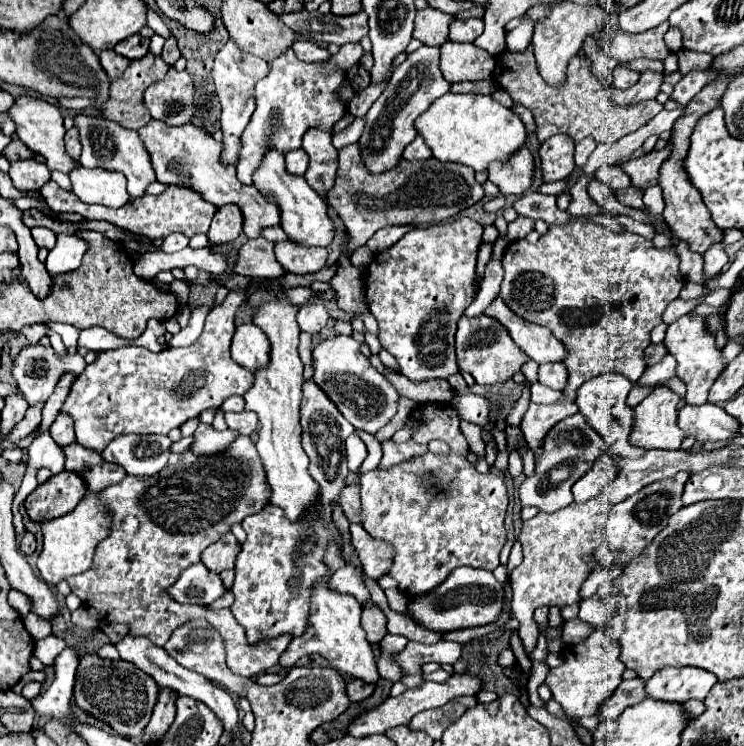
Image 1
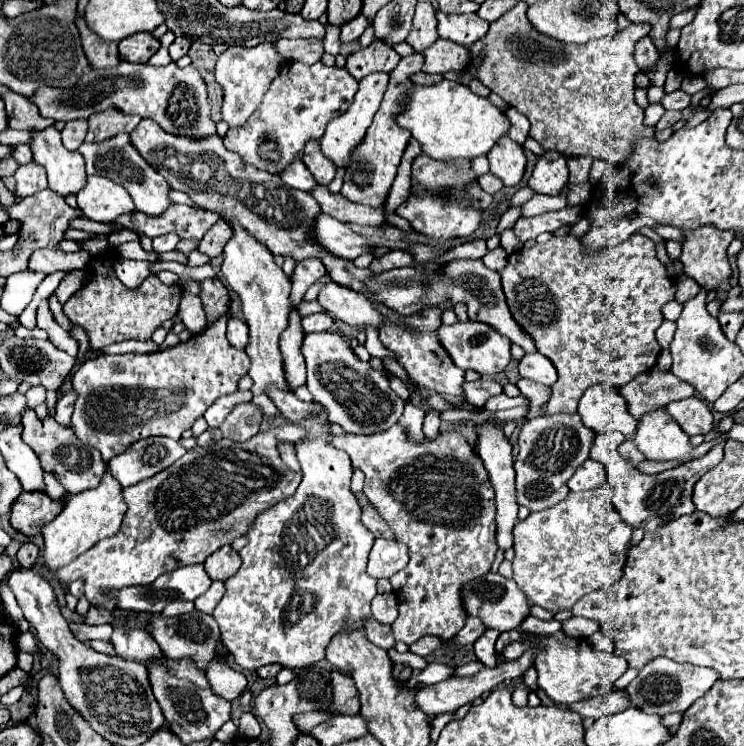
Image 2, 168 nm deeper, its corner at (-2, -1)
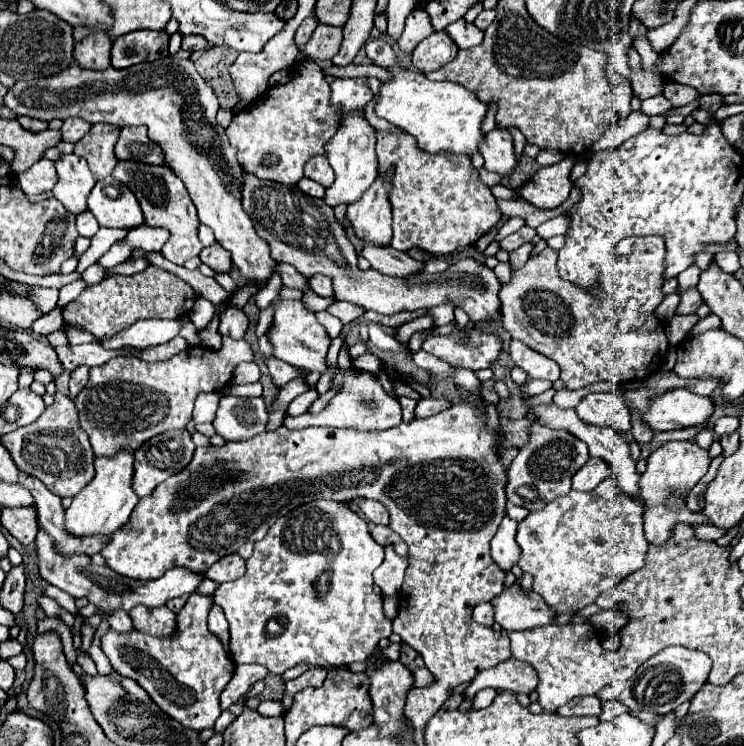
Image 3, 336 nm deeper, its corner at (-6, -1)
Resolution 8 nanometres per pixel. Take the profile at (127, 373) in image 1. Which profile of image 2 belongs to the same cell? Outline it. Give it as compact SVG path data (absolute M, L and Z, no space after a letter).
M223 314L213 324L209 324L195 338L181 342L173 348L165 348L153 354L119 354L119 356L99 356L87 360L73 376L73 388L77 392L75 412L71 418L71 428L77 424L77 438L83 444L97 448L107 462L111 456L127 450L133 442L149 436L169 436L179 440L183 430L189 430L193 422L205 414L205 410L221 396L237 392L239 380L249 372L249 356L243 350L233 348L227 342L227 320Z

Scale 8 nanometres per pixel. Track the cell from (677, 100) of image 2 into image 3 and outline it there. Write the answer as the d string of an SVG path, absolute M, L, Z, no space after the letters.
M661 94L659 96L653 96L653 98L647 98L641 102L641 112L647 114L647 116L657 116L657 114L665 114L667 110L671 108L671 102L667 102Z

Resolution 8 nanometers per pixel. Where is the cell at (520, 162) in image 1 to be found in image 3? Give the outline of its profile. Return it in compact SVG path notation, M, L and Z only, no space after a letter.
M495 128L479 144L479 152L485 158L485 168L497 174L511 174L515 170L515 152L513 152L513 138L509 130Z

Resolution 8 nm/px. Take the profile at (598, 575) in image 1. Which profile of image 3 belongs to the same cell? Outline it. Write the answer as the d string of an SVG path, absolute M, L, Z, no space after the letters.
M665 442L647 458L647 470L639 478L641 500L645 502L643 532L645 540L653 546L663 546L675 528L675 524L710 524L701 512L689 512L685 506L687 492L707 474L711 458L707 450L699 448L695 442Z

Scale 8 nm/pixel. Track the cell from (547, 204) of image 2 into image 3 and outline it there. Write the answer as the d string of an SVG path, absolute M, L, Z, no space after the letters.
M509 218L509 220L507 220L507 222L497 230L497 234L495 234L493 240L495 240L495 242L497 242L497 240L503 240L505 236L517 232L521 226L523 226L523 220L521 220L521 218Z

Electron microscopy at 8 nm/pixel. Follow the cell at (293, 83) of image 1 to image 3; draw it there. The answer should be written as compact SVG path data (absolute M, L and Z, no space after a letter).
M303 60L295 76L281 86L269 88L255 104L233 116L227 128L231 144L237 148L237 158L247 174L259 176L287 186L295 186L303 178L303 166L311 156L325 154L325 144L337 132L337 106L329 106L329 84L321 68L313 60Z

